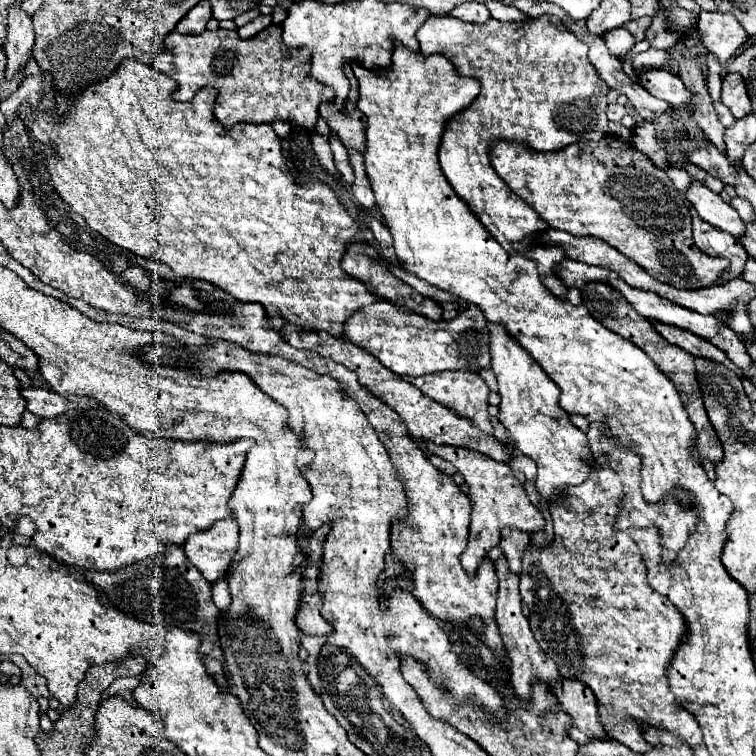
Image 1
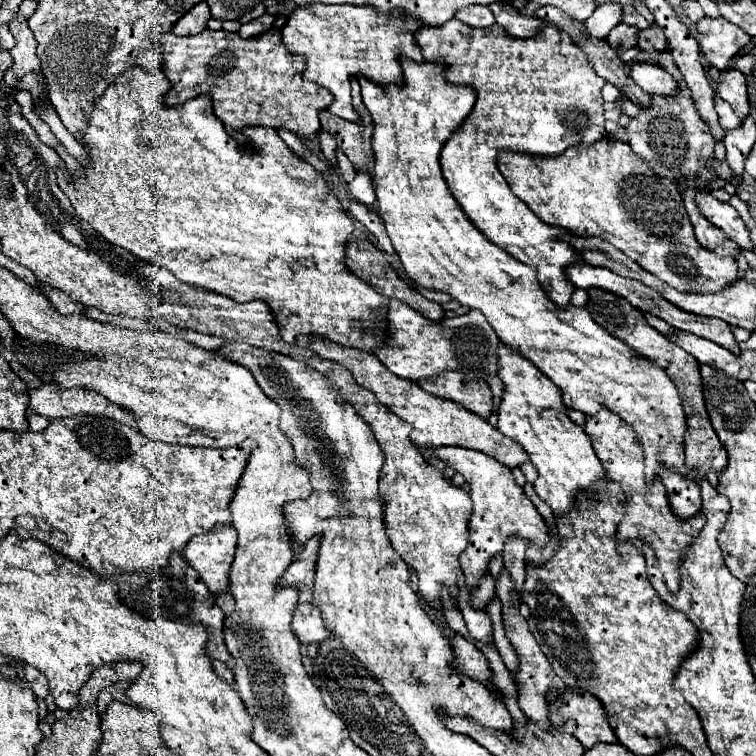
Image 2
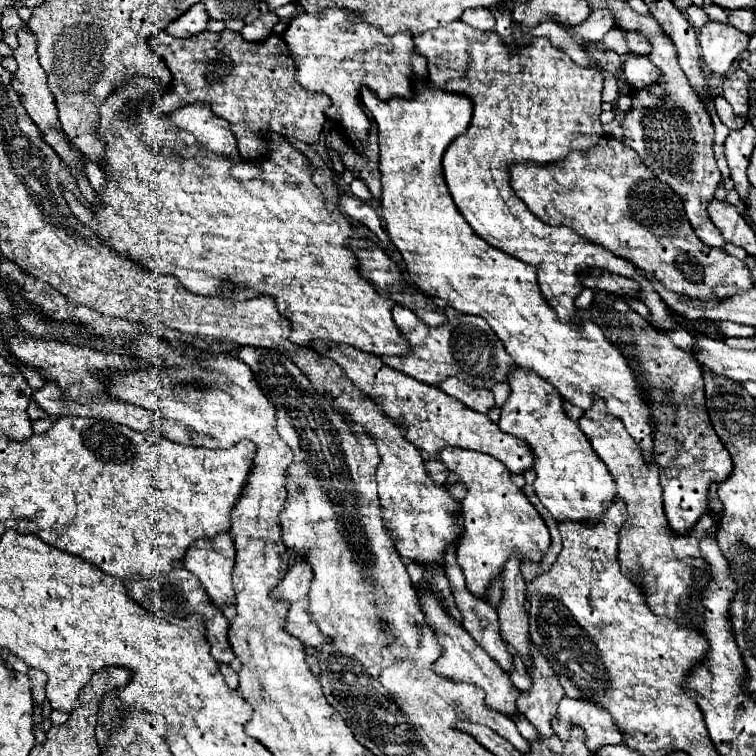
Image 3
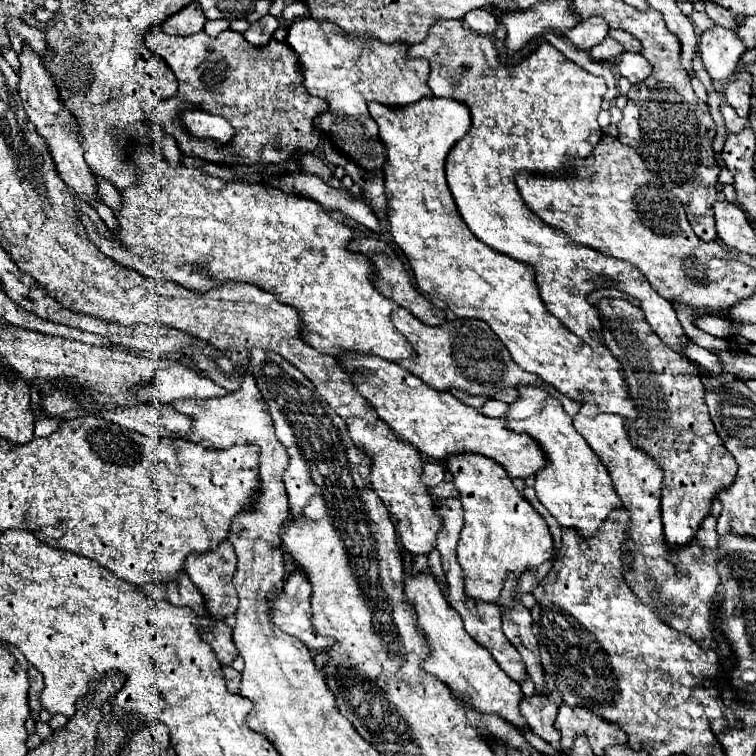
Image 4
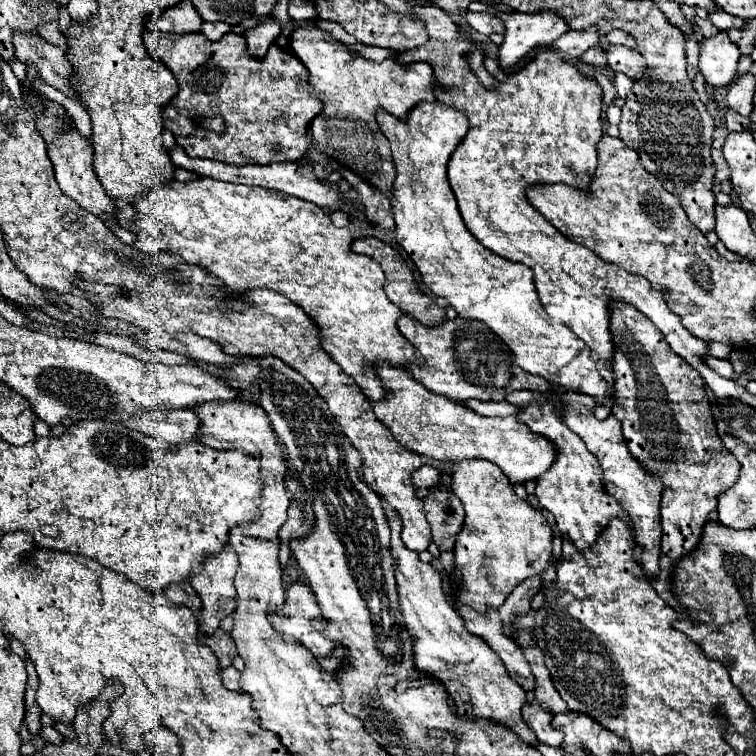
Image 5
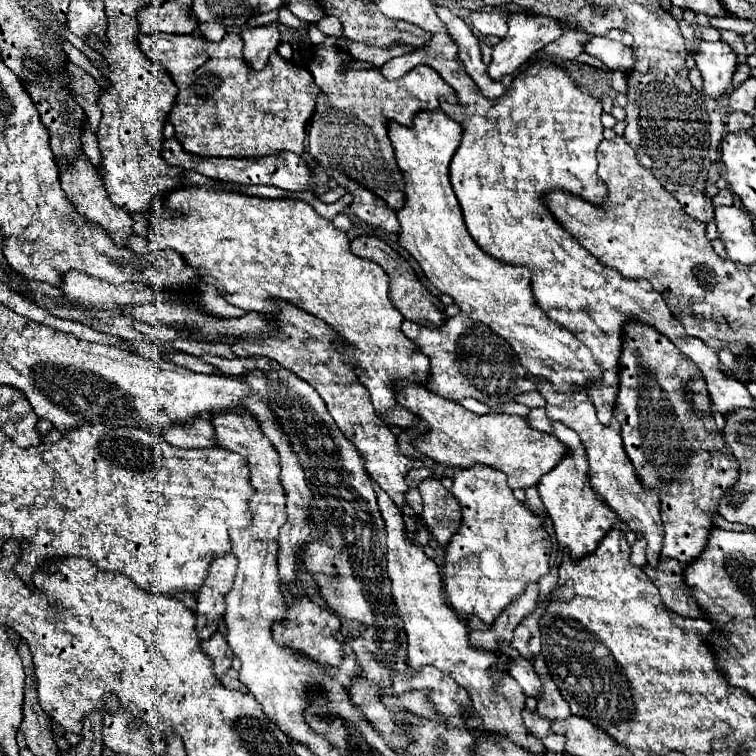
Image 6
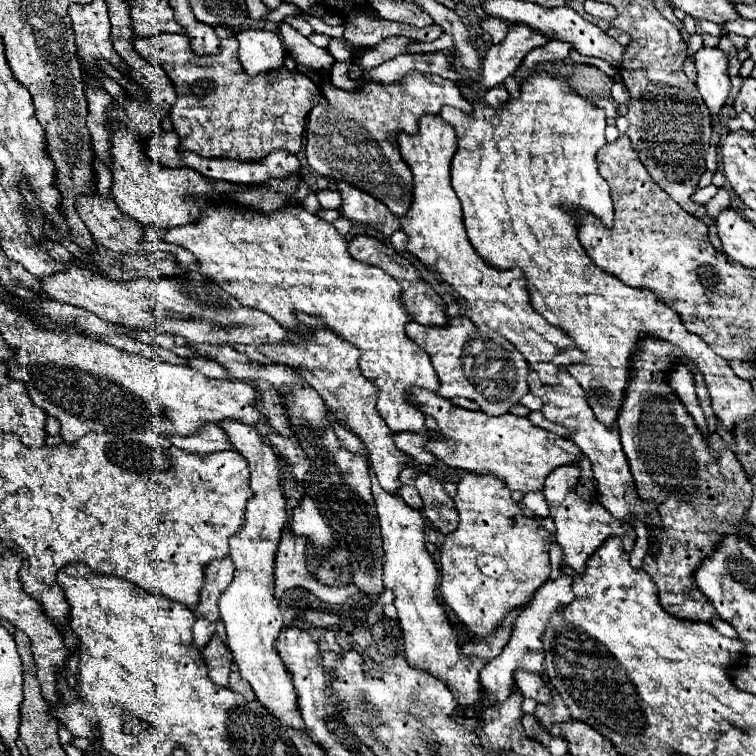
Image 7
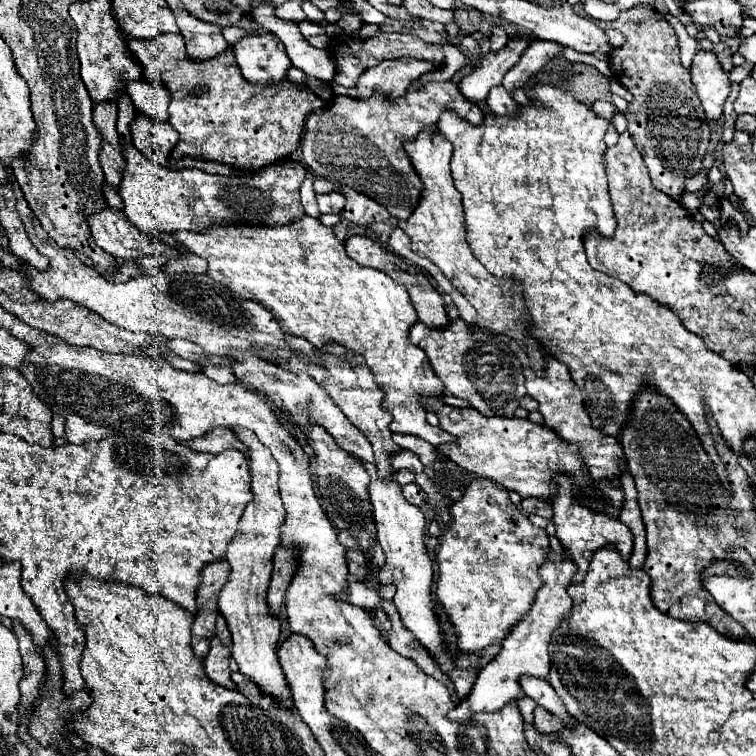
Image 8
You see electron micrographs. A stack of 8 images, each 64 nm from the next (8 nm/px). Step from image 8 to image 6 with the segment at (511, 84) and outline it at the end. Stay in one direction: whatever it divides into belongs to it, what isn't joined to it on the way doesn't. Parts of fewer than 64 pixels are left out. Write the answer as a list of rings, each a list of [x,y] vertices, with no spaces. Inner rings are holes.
[[[568,30],[556,42],[550,42],[548,46],[544,46],[540,54],[562,56],[562,58],[568,58],[568,60],[576,60],[576,56],[584,52],[584,46],[588,44],[588,40],[590,40],[588,32]]]

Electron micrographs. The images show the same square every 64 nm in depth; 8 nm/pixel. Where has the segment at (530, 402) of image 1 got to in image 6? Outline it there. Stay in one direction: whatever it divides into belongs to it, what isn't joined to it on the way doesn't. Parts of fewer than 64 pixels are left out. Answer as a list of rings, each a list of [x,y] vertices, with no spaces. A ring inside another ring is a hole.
[[[532,408],[526,414],[526,422],[530,424],[530,428],[534,430],[542,430],[546,434],[552,434],[554,438],[558,438],[562,444],[566,444],[566,456],[548,472],[540,478],[538,482],[538,494],[542,498],[544,508],[548,510],[552,522],[554,522],[554,530],[556,530],[556,540],[560,544],[560,550],[568,550],[572,558],[582,558],[590,552],[594,552],[594,548],[598,546],[600,538],[604,538],[604,534],[612,528],[612,526],[620,526],[626,532],[628,544],[636,542],[636,534],[632,534],[632,530],[624,528],[624,524],[620,524],[616,512],[612,512],[612,508],[602,502],[602,498],[596,494],[596,490],[590,486],[590,464],[588,464],[588,456],[586,450],[580,442],[580,438],[574,434],[574,430],[570,430],[568,426],[550,420],[546,416],[544,408]]]

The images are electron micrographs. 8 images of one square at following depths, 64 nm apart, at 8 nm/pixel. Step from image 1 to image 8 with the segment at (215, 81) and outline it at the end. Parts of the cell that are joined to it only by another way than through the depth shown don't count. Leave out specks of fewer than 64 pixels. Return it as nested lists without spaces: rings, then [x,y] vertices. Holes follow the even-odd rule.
[[[162,34],[152,40],[130,38],[128,46],[148,68],[144,78],[148,82],[162,80],[170,92],[170,124],[180,134],[170,156],[172,162],[178,162],[182,156],[192,156],[210,162],[228,162],[228,166],[244,166],[244,170],[264,168],[276,162],[276,158],[290,156],[298,148],[306,118],[310,116],[308,112],[324,106],[310,88],[298,86],[290,78],[284,78],[280,86],[244,82],[232,46],[210,60],[186,56],[180,34]]]

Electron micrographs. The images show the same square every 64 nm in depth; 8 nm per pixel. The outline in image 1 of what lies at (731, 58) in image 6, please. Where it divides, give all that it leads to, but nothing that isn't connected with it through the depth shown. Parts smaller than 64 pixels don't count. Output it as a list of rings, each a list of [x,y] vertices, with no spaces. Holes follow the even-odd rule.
[[[702,10],[698,16],[696,32],[706,52],[712,52],[720,60],[720,64],[726,64],[748,38],[738,20],[732,14],[722,12]]]

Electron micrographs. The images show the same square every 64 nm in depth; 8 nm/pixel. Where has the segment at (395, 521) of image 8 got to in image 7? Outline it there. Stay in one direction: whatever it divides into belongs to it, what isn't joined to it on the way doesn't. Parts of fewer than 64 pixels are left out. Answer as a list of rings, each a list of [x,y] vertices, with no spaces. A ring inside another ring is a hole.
[[[370,470],[370,476],[372,476],[372,494],[374,494],[374,500],[376,500],[380,528],[382,528],[384,552],[386,552],[384,584],[396,596],[394,598],[394,606],[398,610],[398,622],[400,622],[402,632],[404,632],[404,658],[408,660],[410,666],[420,668],[420,670],[426,670],[432,676],[438,676],[444,682],[448,682],[450,690],[454,692],[454,696],[458,698],[458,702],[460,702],[462,708],[468,708],[468,706],[478,708],[478,706],[482,706],[482,700],[484,700],[484,688],[480,684],[480,670],[486,666],[488,660],[482,660],[482,658],[476,658],[476,656],[464,656],[460,652],[460,646],[458,646],[460,632],[448,620],[448,614],[446,614],[446,610],[440,604],[438,594],[436,594],[436,590],[438,590],[438,568],[436,568],[436,562],[426,552],[426,546],[424,546],[424,540],[426,540],[426,534],[424,534],[424,518],[422,518],[422,514],[418,510],[412,510],[410,506],[406,506],[400,496],[388,494],[386,490],[382,490],[380,484],[376,482],[376,476],[372,474],[372,470]]]

